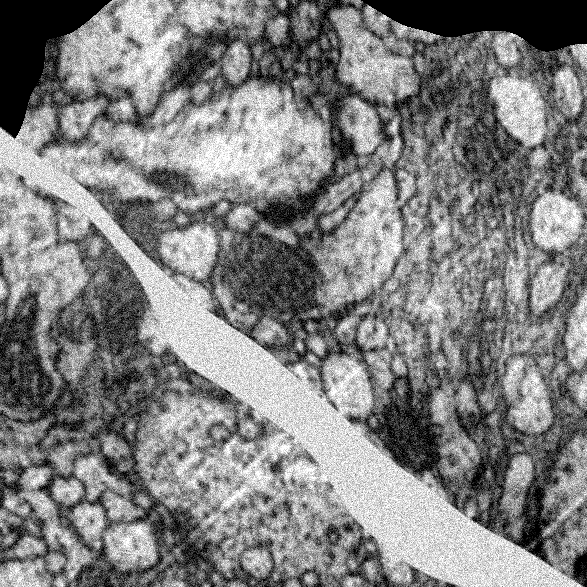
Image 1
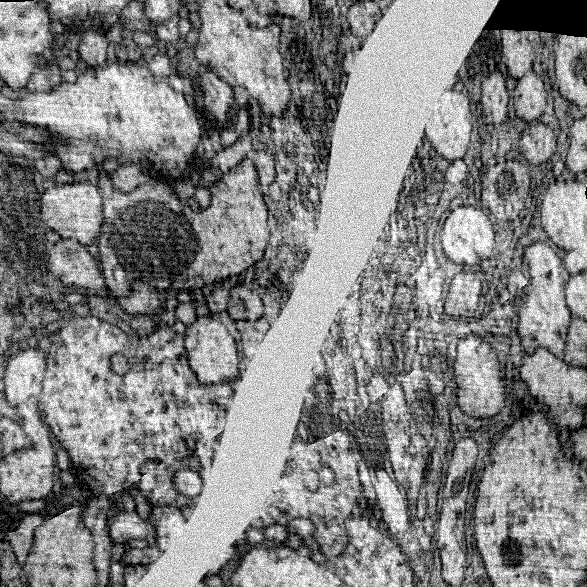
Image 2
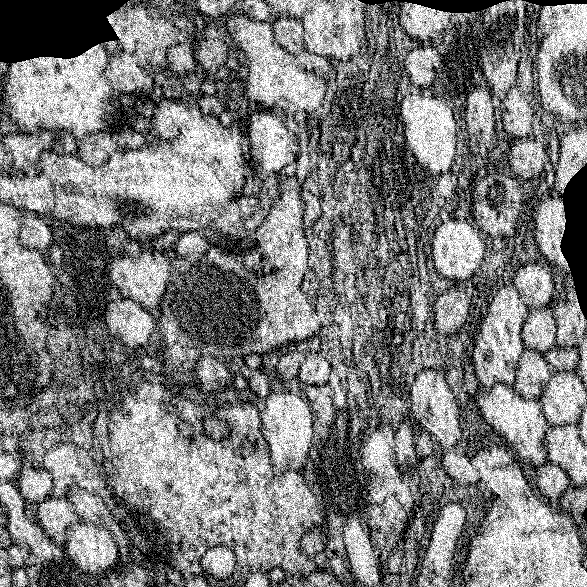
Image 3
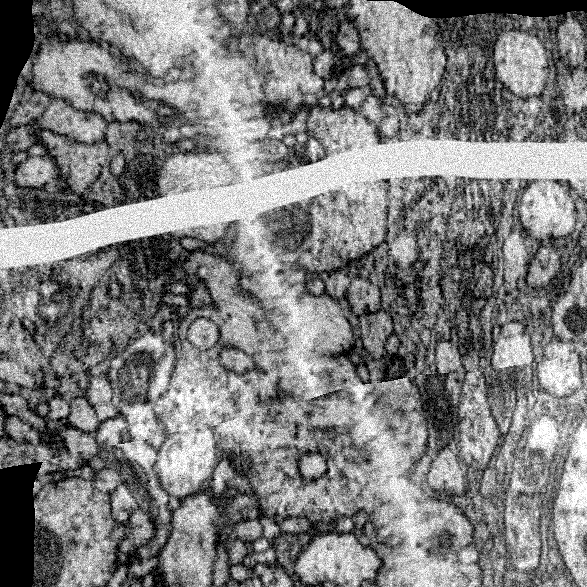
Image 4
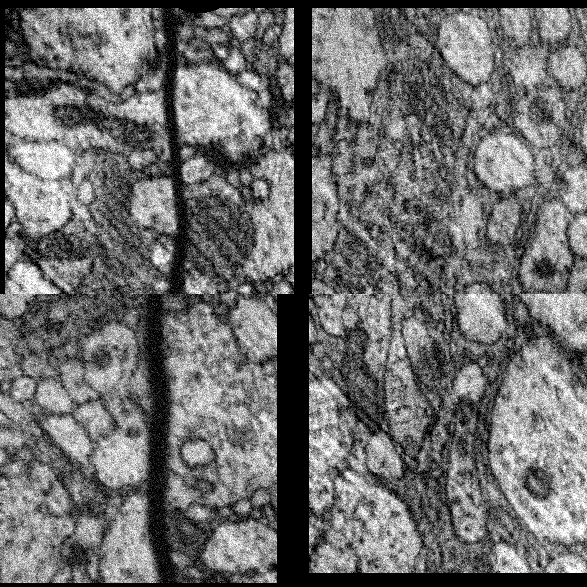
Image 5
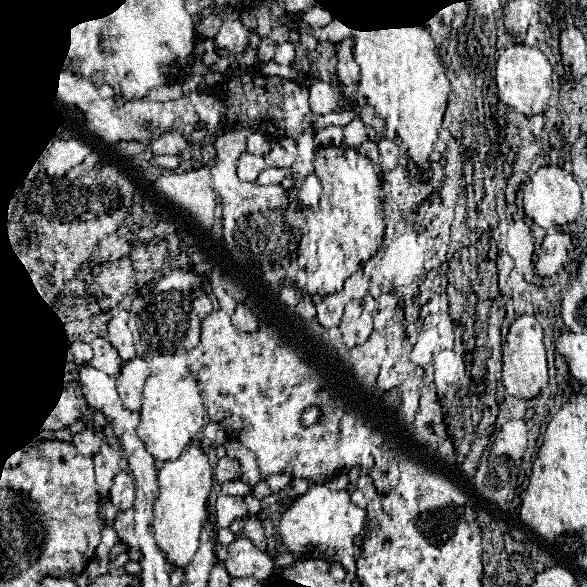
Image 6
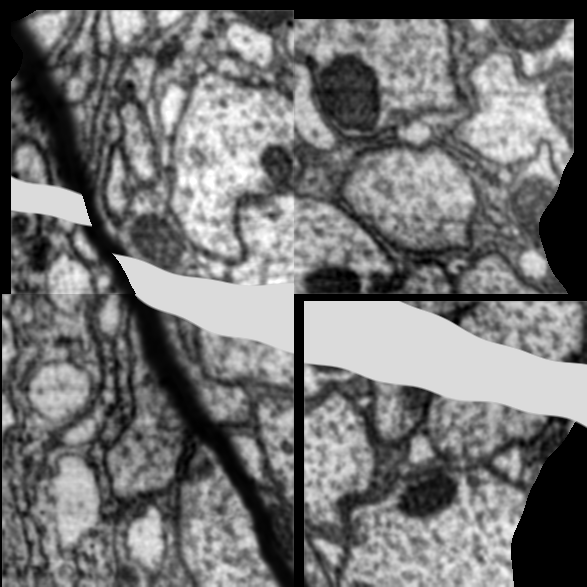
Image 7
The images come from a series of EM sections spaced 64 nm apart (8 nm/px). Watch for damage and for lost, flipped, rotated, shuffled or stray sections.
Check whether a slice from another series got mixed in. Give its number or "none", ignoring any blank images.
7

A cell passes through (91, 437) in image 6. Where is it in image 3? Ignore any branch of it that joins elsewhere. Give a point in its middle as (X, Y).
(17, 559)

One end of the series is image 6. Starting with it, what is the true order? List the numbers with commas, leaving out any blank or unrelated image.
6, 4, 5, 2, 1, 3

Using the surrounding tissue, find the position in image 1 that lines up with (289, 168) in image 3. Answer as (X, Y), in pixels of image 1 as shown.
(381, 148)

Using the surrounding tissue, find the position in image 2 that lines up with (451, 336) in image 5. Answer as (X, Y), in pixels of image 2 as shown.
(451, 408)

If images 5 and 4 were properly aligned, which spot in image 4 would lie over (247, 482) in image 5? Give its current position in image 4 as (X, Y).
(354, 498)

